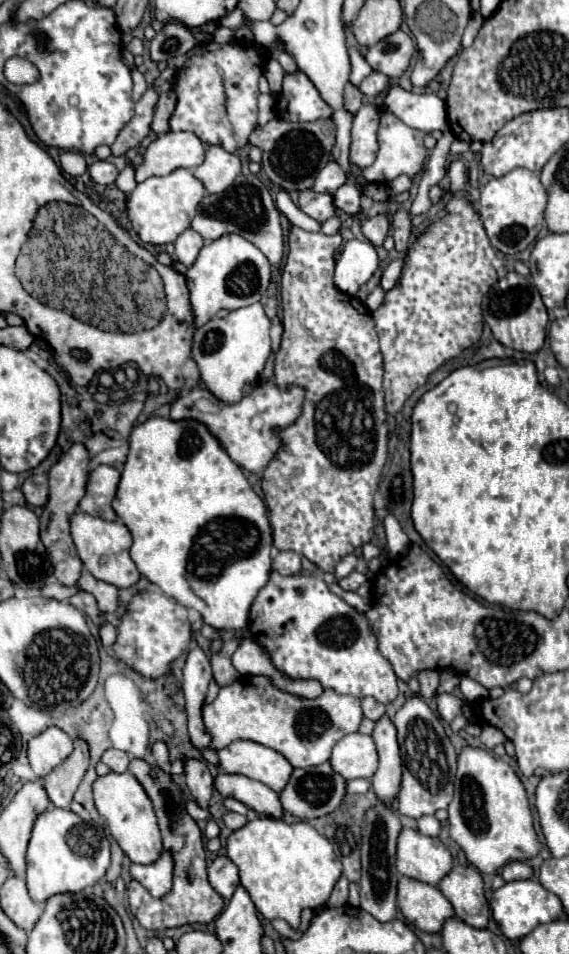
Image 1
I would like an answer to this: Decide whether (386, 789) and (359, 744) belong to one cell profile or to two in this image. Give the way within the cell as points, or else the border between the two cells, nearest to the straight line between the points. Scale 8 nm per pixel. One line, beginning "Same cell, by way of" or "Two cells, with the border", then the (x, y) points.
Two cells, with the border (370, 780), (378, 767), (378, 753), (371, 736)

